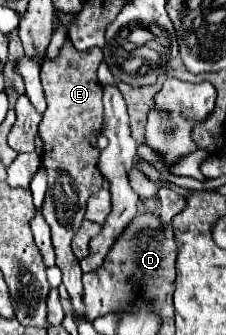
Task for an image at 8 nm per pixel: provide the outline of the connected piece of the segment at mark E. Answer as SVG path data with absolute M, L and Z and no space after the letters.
M66 39L58 59L46 59L42 63L40 69L40 77L42 77L42 85L44 85L44 93L46 93L46 101L48 101L48 109L42 117L40 123L40 137L44 139L44 155L42 155L42 163L48 171L48 191L46 191L46 199L42 205L42 213L46 223L52 229L52 243L56 249L56 265L62 269L64 273L64 287L70 295L70 303L74 307L74 315L76 317L84 317L84 301L82 301L82 271L80 271L80 263L72 253L70 241L76 235L84 213L86 213L86 199L94 193L100 191L102 187L102 173L98 171L98 155L100 149L96 145L98 133L102 131L102 119L104 119L104 107L102 107L102 85L98 83L96 77L96 69L102 63L102 49L94 47L90 51L78 51L74 49L74 45L70 43L70 39Z

